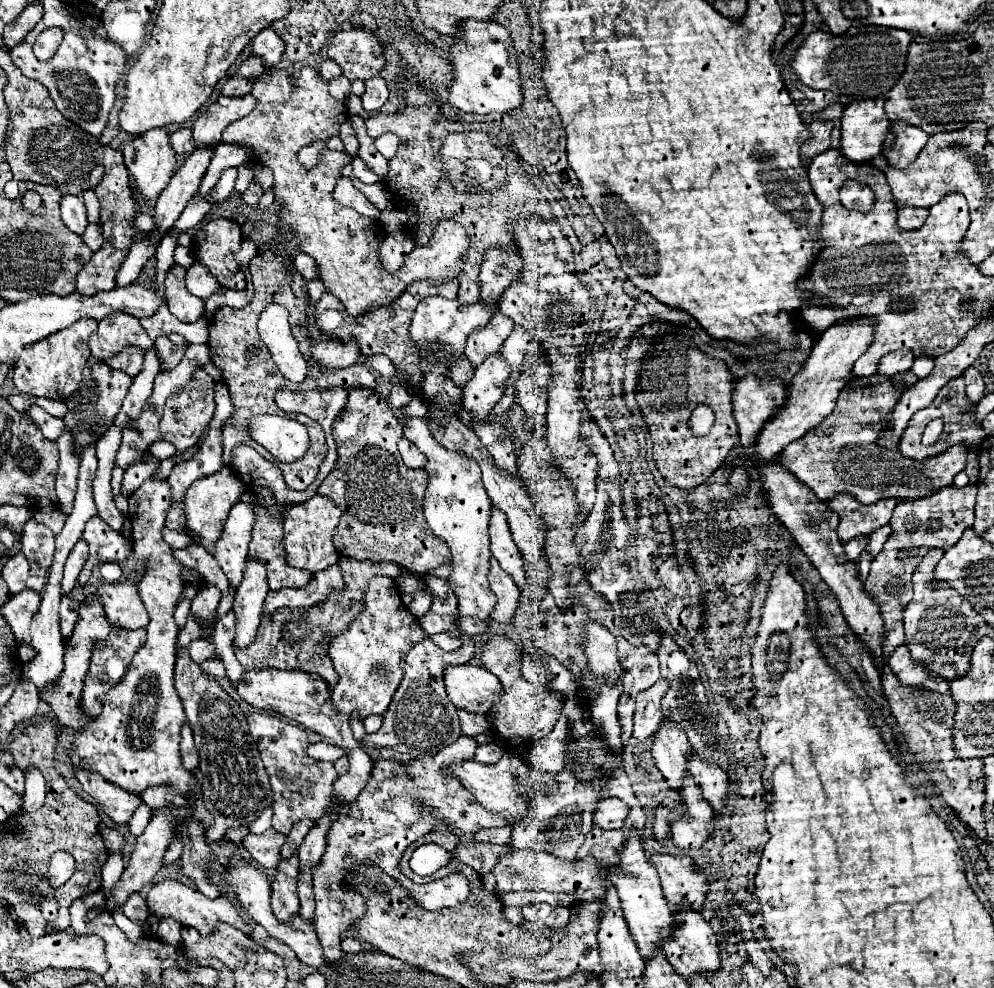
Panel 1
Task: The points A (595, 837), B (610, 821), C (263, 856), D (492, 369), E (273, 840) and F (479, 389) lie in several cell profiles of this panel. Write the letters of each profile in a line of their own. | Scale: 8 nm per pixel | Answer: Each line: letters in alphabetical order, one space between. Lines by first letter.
A
B
C E
D F

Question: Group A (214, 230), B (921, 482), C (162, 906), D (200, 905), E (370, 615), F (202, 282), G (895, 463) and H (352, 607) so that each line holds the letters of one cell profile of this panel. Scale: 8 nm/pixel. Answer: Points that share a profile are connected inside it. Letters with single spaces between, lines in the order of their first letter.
A
B G
C D
E
F
H

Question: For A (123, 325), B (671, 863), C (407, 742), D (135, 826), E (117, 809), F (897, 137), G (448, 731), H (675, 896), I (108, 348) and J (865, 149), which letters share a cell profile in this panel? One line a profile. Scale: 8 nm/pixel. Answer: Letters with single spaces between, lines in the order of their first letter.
A I
B H
C G
D
E
F
J

